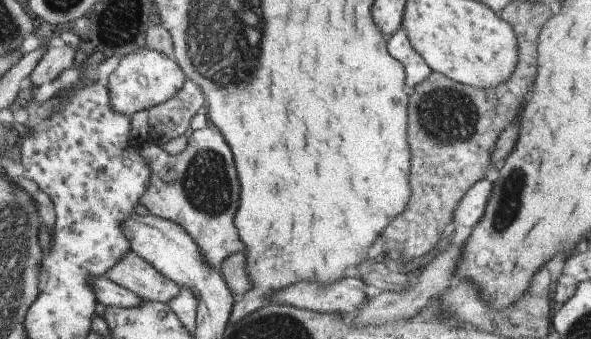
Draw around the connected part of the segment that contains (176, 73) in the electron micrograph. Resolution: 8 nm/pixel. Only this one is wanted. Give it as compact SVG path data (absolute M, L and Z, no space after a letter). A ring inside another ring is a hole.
M146 46L136 48L135 52L115 62L115 67L107 76L106 87L110 108L116 113L132 115L137 110L144 110L168 100L185 82L184 72L166 54L150 50Z

